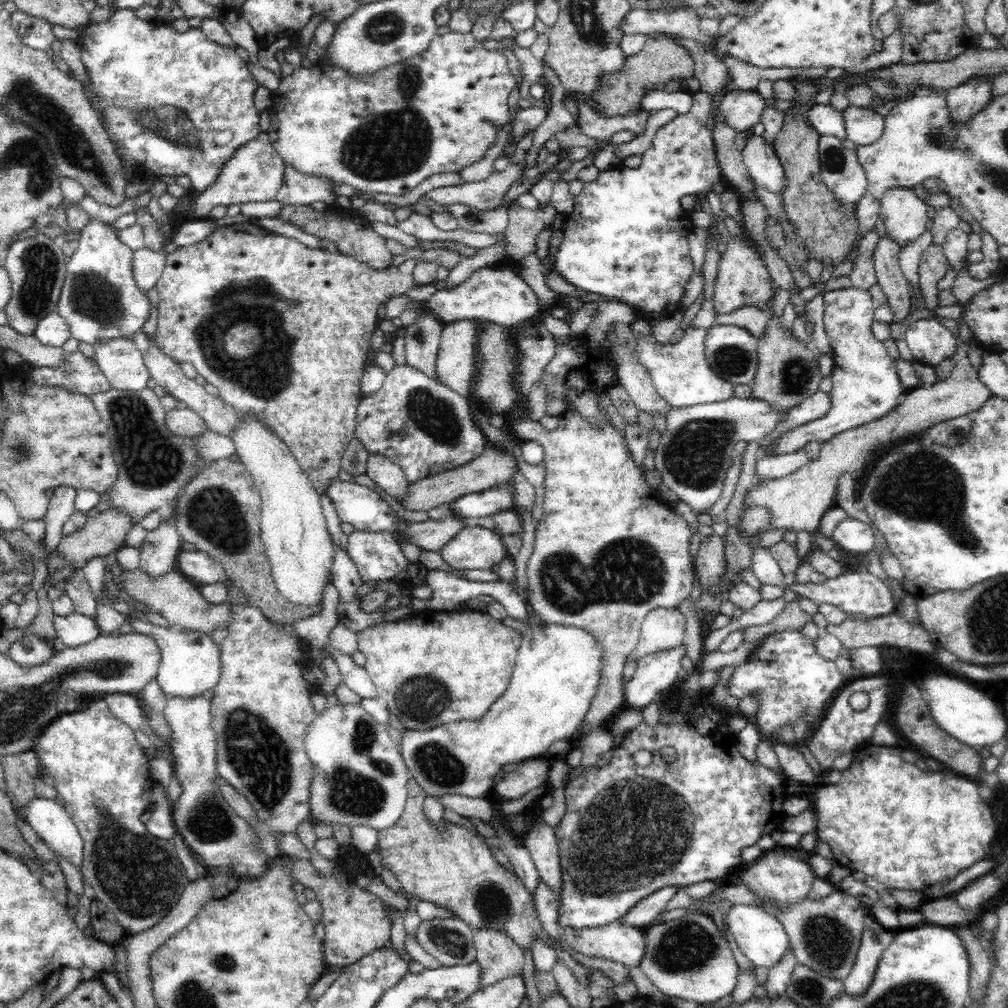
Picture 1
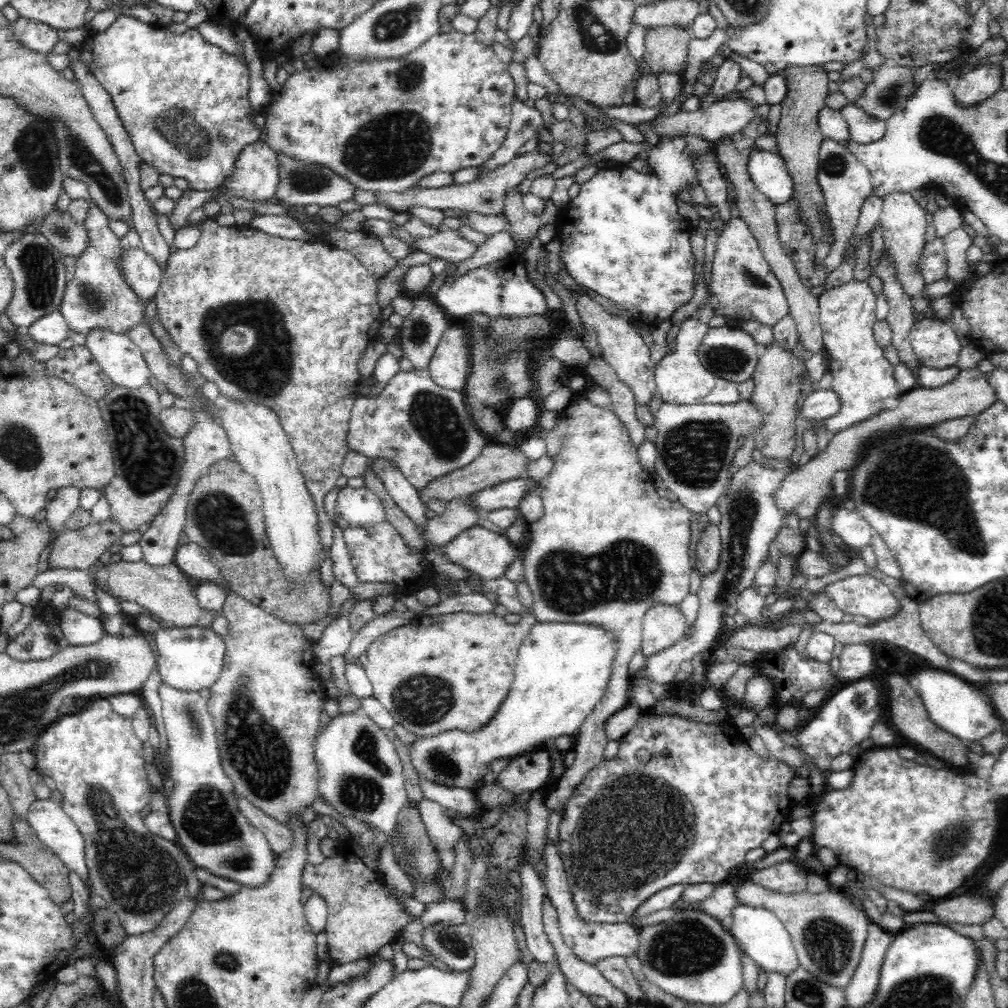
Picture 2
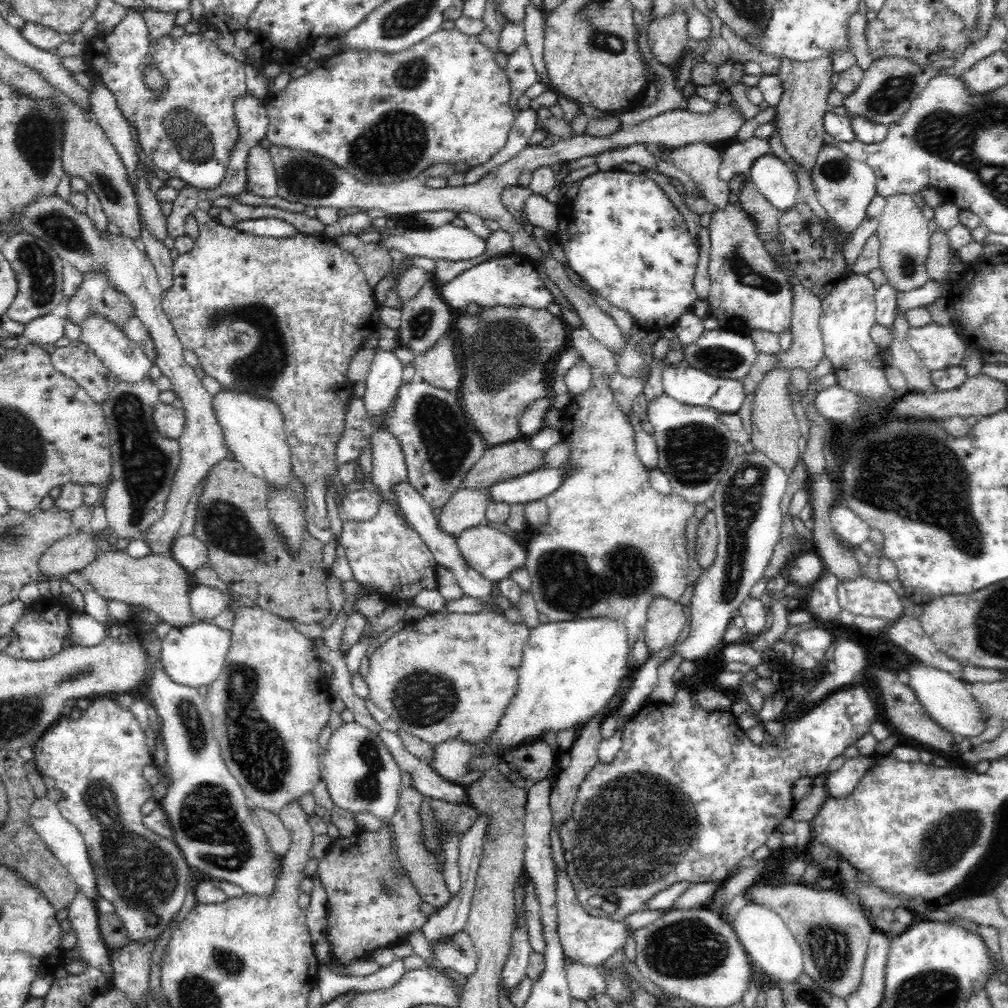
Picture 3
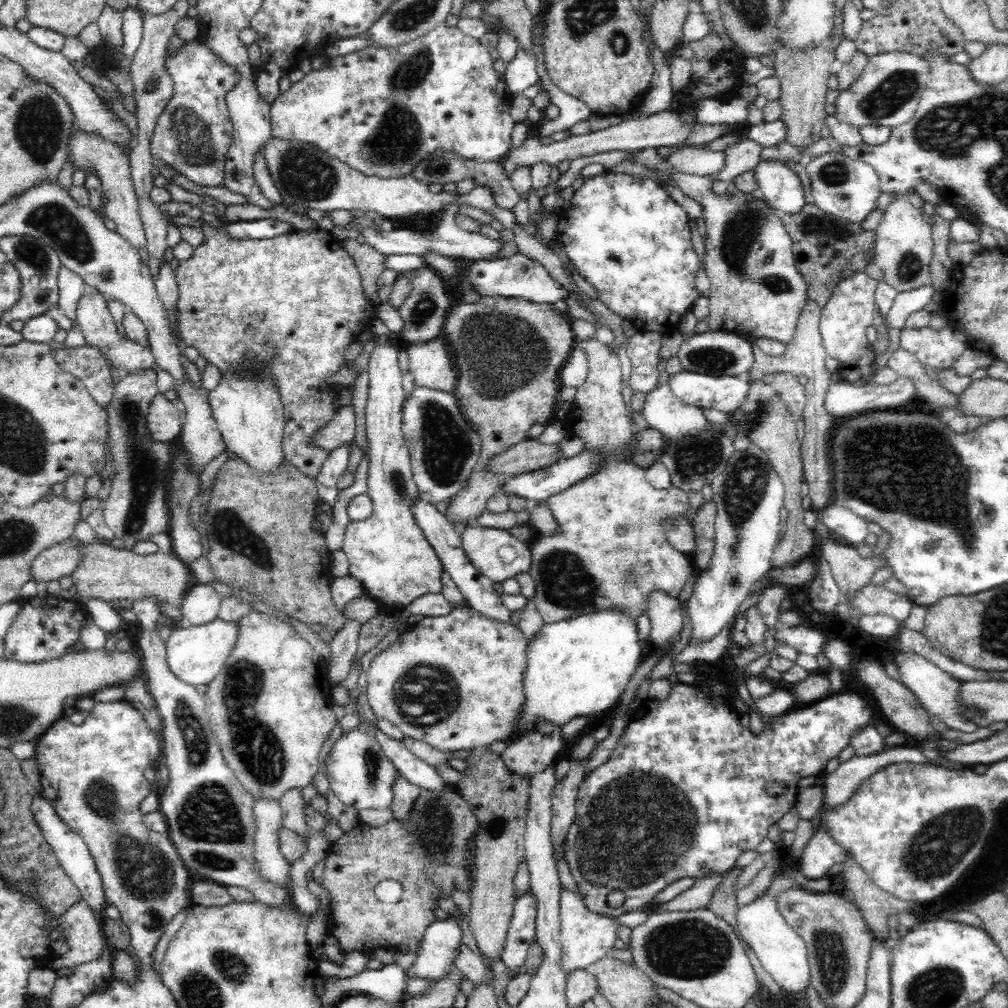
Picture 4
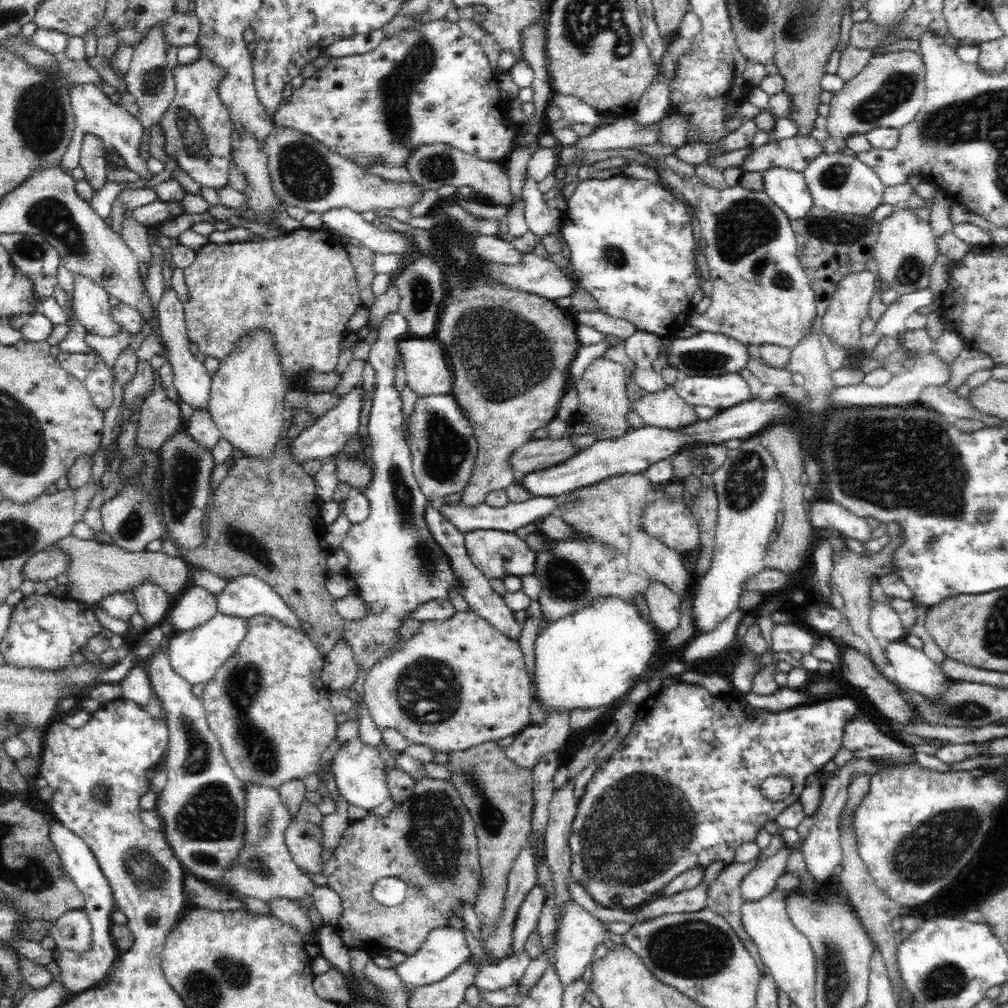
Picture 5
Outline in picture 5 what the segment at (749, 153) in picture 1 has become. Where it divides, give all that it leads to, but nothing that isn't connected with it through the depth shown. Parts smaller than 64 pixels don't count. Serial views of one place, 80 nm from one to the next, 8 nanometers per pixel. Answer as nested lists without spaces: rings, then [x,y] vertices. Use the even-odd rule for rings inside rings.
[[[772,166],[762,172],[763,191],[788,218],[802,218],[813,205],[812,195],[801,172]]]

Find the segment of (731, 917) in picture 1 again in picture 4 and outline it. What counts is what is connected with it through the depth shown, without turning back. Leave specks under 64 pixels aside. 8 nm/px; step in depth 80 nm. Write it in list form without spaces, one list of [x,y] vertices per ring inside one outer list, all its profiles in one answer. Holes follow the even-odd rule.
[[[795,863],[791,865],[790,869],[778,876],[774,876],[772,884],[767,888],[767,893],[754,900],[751,904],[742,906],[740,910],[737,910],[736,915],[737,934],[754,951],[764,970],[772,976],[778,986],[787,992],[791,992],[791,994],[798,994],[810,982],[806,945],[804,945],[802,937],[780,915],[775,899],[778,892],[784,892],[788,888],[792,888],[793,884],[795,884],[795,874],[798,871],[800,871],[800,866]]]

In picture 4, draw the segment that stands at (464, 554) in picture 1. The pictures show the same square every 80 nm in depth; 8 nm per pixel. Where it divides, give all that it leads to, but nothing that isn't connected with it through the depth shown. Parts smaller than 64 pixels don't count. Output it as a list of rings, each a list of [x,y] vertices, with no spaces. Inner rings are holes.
[[[472,524],[472,526],[466,526],[466,528],[460,530],[460,540],[468,561],[480,573],[486,575],[493,583],[514,578],[516,574],[520,574],[522,572],[528,573],[528,570],[530,569],[531,557],[528,542],[518,541],[518,539],[510,535],[507,530],[486,528],[484,526]],[[502,546],[512,546],[516,551],[517,556],[514,558],[512,563],[505,564],[500,559],[498,550],[500,550]]]

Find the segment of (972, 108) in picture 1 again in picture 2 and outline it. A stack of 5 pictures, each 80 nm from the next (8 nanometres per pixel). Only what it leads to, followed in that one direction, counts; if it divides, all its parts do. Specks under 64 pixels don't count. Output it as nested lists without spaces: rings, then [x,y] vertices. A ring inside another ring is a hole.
[[[980,63],[959,76],[954,93],[958,107],[967,109],[983,103],[1001,90],[1000,64]]]

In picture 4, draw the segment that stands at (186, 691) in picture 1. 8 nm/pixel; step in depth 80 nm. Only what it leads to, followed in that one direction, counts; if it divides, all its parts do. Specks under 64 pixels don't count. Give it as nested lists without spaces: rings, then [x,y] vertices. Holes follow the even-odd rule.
[[[216,617],[213,621],[198,625],[178,625],[172,628],[165,642],[168,669],[192,686],[207,685],[212,682],[220,669],[224,668],[226,660],[238,638],[236,622],[223,621]]]

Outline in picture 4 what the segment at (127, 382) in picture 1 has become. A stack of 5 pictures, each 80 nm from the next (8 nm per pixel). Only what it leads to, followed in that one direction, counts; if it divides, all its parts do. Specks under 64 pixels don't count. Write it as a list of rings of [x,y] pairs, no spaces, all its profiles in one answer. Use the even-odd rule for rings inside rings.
[[[84,285],[82,288],[82,296],[76,310],[76,322],[78,322],[85,342],[100,351],[109,365],[112,365],[122,376],[142,373],[144,370],[150,370],[156,364],[149,346],[142,347],[131,342],[128,337],[122,338],[114,324],[105,298],[91,286]]]

